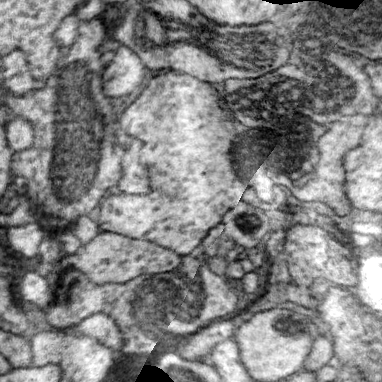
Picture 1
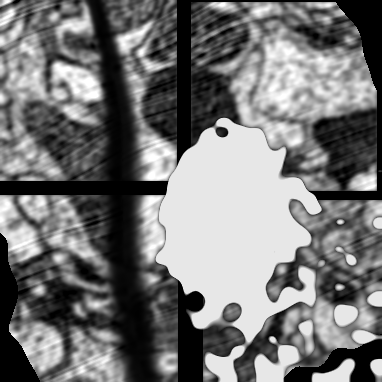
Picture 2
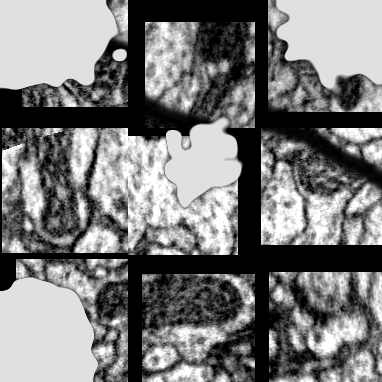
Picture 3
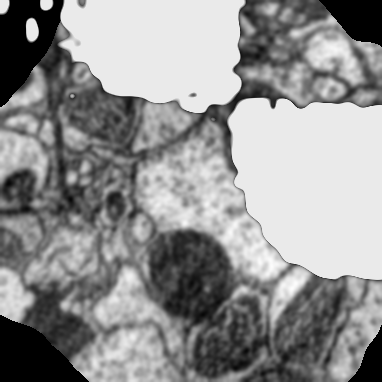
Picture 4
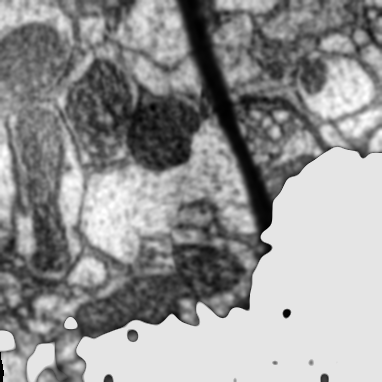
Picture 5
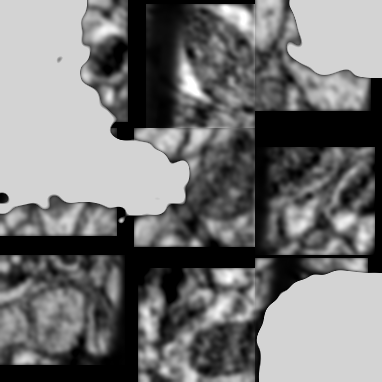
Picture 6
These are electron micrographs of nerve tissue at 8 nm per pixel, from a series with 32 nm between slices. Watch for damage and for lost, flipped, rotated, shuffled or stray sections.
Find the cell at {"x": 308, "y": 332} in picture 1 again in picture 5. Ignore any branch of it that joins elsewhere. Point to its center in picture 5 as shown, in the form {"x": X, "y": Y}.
{"x": 333, "y": 87}

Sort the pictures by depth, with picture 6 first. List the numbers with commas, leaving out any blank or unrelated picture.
6, 2, 4, 3, 5, 1

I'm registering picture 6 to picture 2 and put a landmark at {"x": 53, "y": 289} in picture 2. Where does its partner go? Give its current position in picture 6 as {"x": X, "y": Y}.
{"x": 166, "y": 274}

